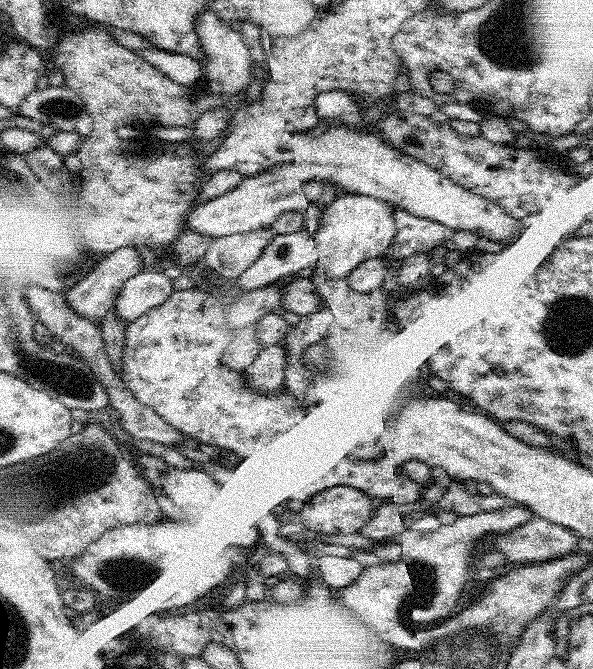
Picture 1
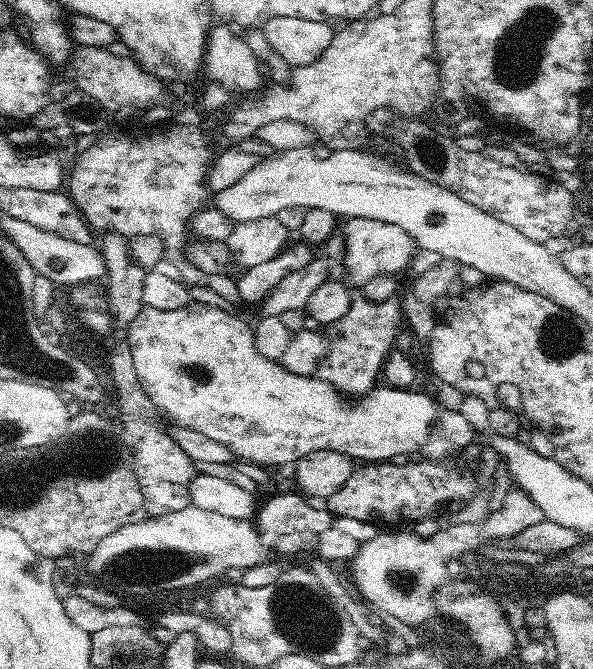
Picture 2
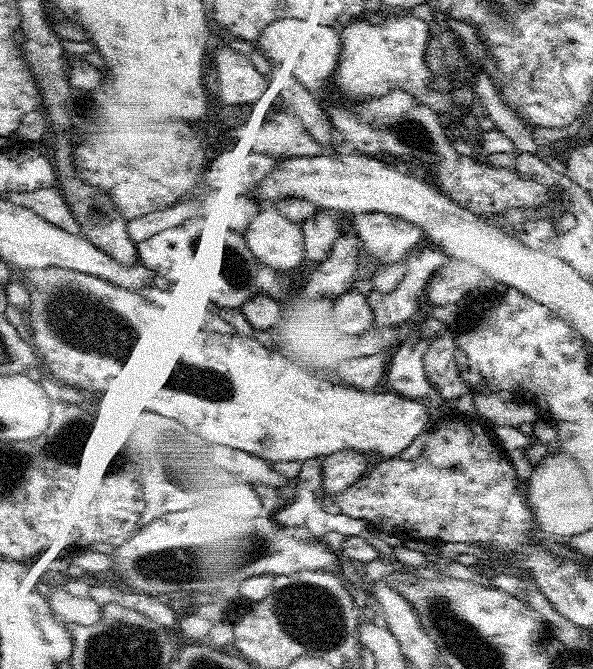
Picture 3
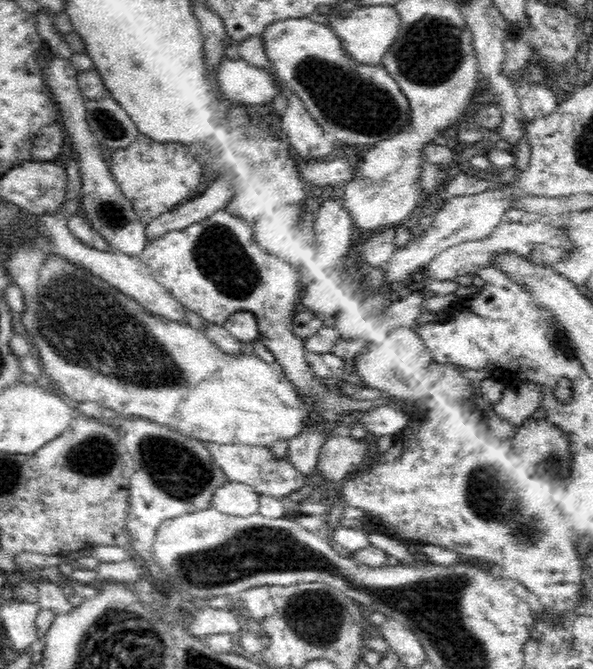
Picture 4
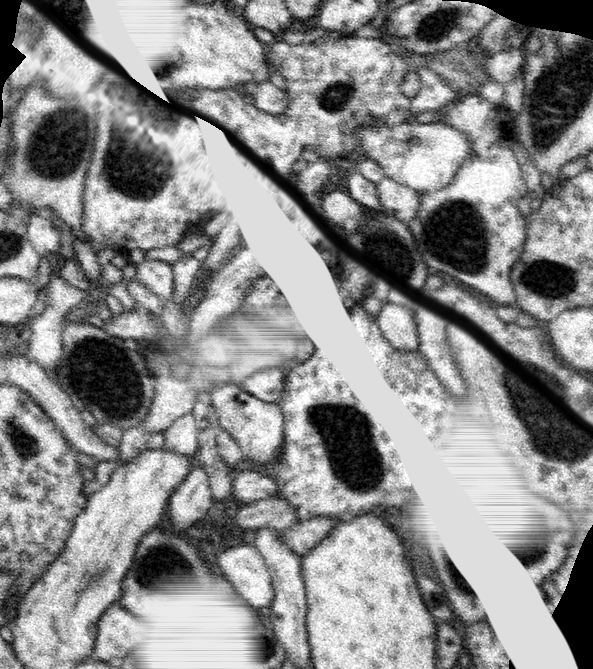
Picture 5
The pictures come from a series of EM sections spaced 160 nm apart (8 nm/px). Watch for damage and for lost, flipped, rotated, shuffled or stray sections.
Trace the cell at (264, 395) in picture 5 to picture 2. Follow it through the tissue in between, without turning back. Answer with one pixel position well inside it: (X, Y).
(319, 225)

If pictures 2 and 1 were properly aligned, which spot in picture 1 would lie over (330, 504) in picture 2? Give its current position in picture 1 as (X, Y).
(346, 534)

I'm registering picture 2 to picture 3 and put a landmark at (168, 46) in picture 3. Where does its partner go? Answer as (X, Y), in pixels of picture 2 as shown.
(172, 48)

